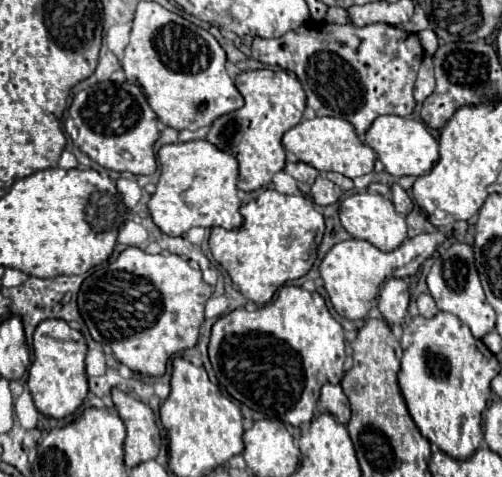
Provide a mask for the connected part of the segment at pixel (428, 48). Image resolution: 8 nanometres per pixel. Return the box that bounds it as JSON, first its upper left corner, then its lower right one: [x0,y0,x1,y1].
[417,28,437,56]

